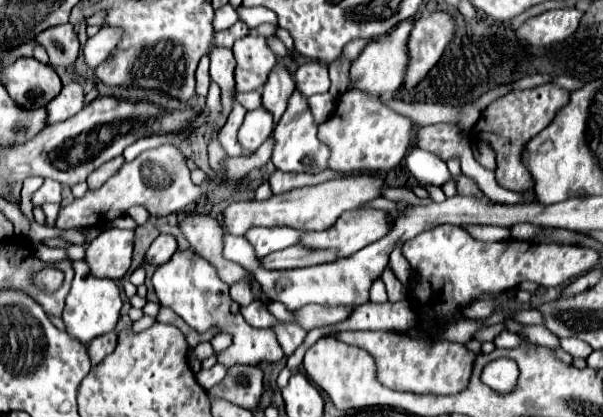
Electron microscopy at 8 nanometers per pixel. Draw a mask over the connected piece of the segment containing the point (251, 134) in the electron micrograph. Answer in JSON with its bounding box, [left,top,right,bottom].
[237,109,273,151]

